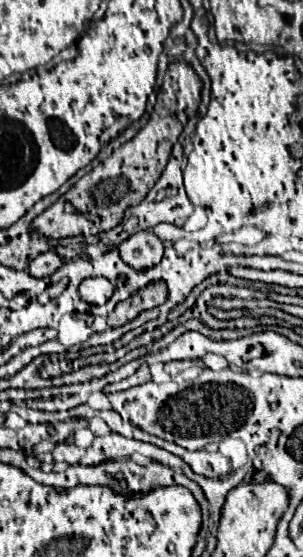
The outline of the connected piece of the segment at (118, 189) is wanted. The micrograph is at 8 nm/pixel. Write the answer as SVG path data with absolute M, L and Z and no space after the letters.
M186 61L170 63L148 123L130 141L114 149L108 159L104 159L90 173L78 179L78 183L72 185L72 189L66 195L62 195L44 213L40 213L32 221L34 229L50 239L76 235L88 237L114 229L122 221L124 211L132 205L138 205L162 175L172 145L178 141L182 127L186 125L188 117L196 115L198 111L200 89L202 81Z

